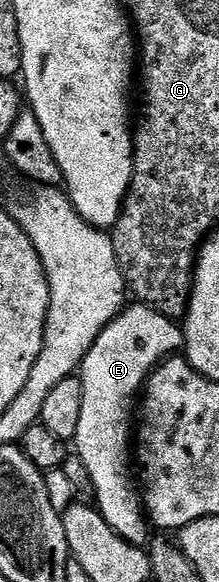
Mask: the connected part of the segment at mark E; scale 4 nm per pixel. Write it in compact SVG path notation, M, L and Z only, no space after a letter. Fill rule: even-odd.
M134 303L122 310L104 331L92 343L88 355L82 361L80 376L84 387L84 404L80 410L80 423L76 426L76 435L72 445L76 454L83 460L88 476L95 488L96 508L106 520L108 527L116 531L125 541L145 546L148 541L148 518L144 512L144 502L136 488L136 481L130 478L132 469L132 421L130 416L136 413L136 398L143 392L150 372L165 358L177 354L184 345L184 329L177 320L160 315L155 309L144 304Z

